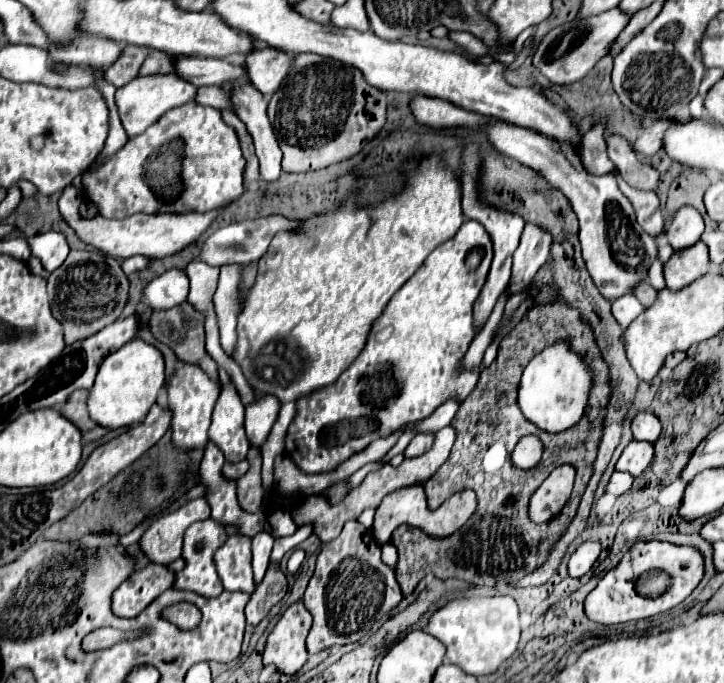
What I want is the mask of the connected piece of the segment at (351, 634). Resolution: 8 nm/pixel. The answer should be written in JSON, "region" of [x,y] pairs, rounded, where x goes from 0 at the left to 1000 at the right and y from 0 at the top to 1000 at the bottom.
{"region":[[[481,763],[472,780],[439,810],[436,833],[420,868],[420,886],[434,903],[423,936],[428,959],[459,944],[500,939],[511,930],[517,915],[522,915],[555,880],[544,833],[528,824],[522,798],[514,804],[500,792],[506,777],[508,775],[503,775],[494,763]]]}

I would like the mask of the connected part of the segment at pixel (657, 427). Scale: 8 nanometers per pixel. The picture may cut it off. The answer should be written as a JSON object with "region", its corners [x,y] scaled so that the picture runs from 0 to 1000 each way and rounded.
{"region":[[[887,602],[881,605],[881,611],[873,616],[873,634],[876,634],[876,643],[878,646],[895,646],[895,649],[903,649],[912,634],[914,634],[914,622],[909,616],[909,611],[903,611],[901,605],[895,602]]]}

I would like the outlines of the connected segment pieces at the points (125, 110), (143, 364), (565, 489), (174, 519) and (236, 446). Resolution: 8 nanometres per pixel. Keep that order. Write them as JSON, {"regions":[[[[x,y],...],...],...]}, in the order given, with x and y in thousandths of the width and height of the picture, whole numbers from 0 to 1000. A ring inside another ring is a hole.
{"regions":[[[[232,107],[232,110],[204,110],[204,113],[182,116],[177,124],[171,124],[171,127],[166,127],[160,133],[160,154],[163,154],[166,177],[169,177],[177,201],[193,198],[213,177],[218,177],[229,163],[268,148],[268,136],[271,136],[271,127],[265,122],[249,116],[240,107]]],[[[182,496],[160,517],[152,517],[146,529],[141,529],[135,540],[135,552],[124,570],[122,581],[122,605],[135,622],[146,628],[166,628],[166,625],[185,625],[199,616],[207,596],[215,590],[218,572],[229,558],[227,546],[227,526],[224,517],[193,499]]],[[[773,681],[754,698],[732,731],[732,760],[738,766],[754,766],[773,751],[790,722],[793,695],[796,690],[790,681]]],[[[282,728],[262,731],[243,748],[213,763],[193,786],[193,807],[218,827],[232,827],[250,816],[251,783],[268,763],[290,757],[290,739]]],[[[320,558],[307,567],[307,575],[298,587],[290,622],[290,643],[304,654],[312,675],[329,678],[340,672],[345,646],[337,634],[337,596]]]]}

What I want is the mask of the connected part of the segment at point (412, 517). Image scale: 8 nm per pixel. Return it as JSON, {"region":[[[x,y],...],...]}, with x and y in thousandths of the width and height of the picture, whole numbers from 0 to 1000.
{"region":[[[580,710],[555,713],[555,716],[536,722],[528,731],[528,736],[522,739],[519,754],[517,754],[517,766],[514,766],[514,786],[517,786],[517,792],[522,792],[522,798],[530,798],[530,795],[536,795],[541,777],[552,769],[577,772],[577,775],[588,777],[591,786],[619,786],[627,777],[633,777],[652,757],[655,745],[657,745],[657,722],[652,716],[641,716],[641,719],[627,722],[608,742],[594,748],[588,742],[588,725]]]}

